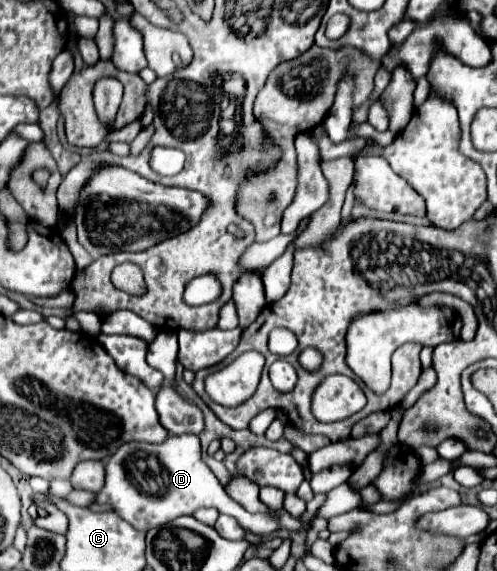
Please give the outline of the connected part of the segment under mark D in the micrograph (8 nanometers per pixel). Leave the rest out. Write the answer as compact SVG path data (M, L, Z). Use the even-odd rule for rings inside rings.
M173 435L167 443L123 443L111 461L105 465L105 485L97 493L97 505L111 505L113 511L131 523L137 531L147 533L151 527L163 525L181 515L193 515L201 507L215 507L219 513L231 515L251 533L269 535L279 529L279 523L263 513L247 513L235 503L219 479L201 459L201 445L197 435Z

